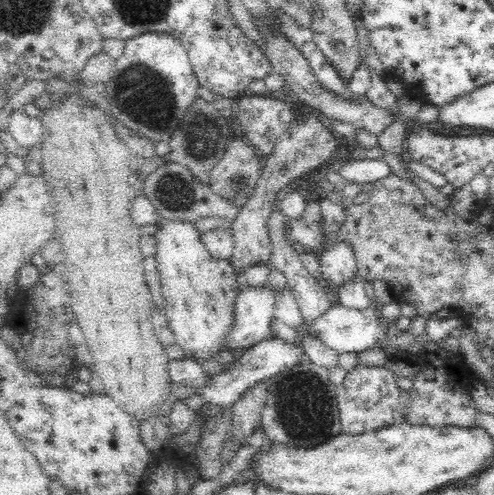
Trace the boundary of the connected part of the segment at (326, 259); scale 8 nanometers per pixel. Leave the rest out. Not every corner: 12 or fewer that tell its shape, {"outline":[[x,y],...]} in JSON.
{"outline":[[330,244],[316,275],[339,287],[356,270],[351,244]]}

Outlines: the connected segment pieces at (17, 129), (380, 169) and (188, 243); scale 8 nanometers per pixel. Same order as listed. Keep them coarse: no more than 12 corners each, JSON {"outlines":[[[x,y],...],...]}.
{"outlines":[[[12,113],[7,132],[22,148],[43,145],[40,118]],[[382,158],[344,160],[347,183],[373,185],[392,174]],[[159,217],[163,306],[184,358],[224,350],[242,287],[193,223]]]}

